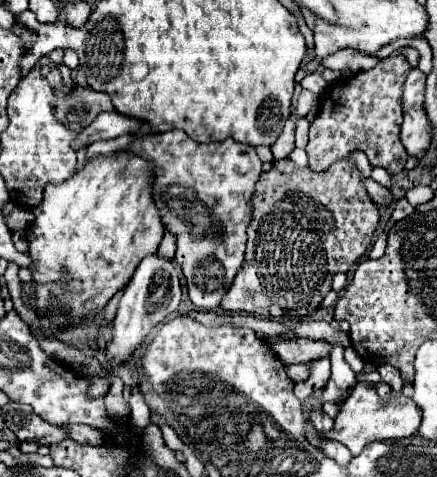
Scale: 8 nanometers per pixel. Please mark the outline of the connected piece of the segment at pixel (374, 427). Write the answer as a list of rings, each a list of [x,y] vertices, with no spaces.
[[[357,383],[355,385],[355,389],[343,401],[341,411],[335,417],[335,427],[331,429],[331,433],[325,435],[327,439],[335,439],[335,441],[347,445],[353,455],[359,455],[361,449],[371,441],[411,437],[421,425],[421,411],[413,403],[411,397],[399,393],[395,397],[391,397],[389,401],[383,401],[383,399],[377,397],[373,387],[369,387],[369,385],[371,383]]]

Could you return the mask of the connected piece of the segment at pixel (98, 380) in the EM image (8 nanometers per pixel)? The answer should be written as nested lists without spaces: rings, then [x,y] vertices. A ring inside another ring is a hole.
[[[95,375],[89,379],[89,395],[91,397],[99,397],[99,395],[105,395],[109,391],[109,381],[105,375]]]

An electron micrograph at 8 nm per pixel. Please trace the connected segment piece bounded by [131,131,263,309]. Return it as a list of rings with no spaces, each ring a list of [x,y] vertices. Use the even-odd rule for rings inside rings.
[[[165,131],[157,135],[145,135],[137,133],[137,141],[131,145],[131,151],[153,161],[155,165],[155,203],[159,207],[163,225],[167,231],[173,231],[177,235],[177,253],[175,261],[181,265],[187,289],[193,305],[199,309],[215,309],[219,307],[221,299],[229,291],[245,253],[245,229],[251,221],[251,195],[253,187],[261,175],[261,159],[257,157],[255,149],[251,145],[241,145],[233,139],[225,139],[223,143],[197,143],[185,135],[185,131]],[[205,261],[219,261],[223,269],[201,269]]]

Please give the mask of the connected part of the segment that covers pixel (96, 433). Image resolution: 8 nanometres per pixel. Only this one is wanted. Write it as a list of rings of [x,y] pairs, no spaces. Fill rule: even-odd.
[[[65,425],[69,427],[69,437],[73,437],[77,443],[91,443],[91,445],[105,445],[105,437],[99,429],[87,427],[87,425]]]

